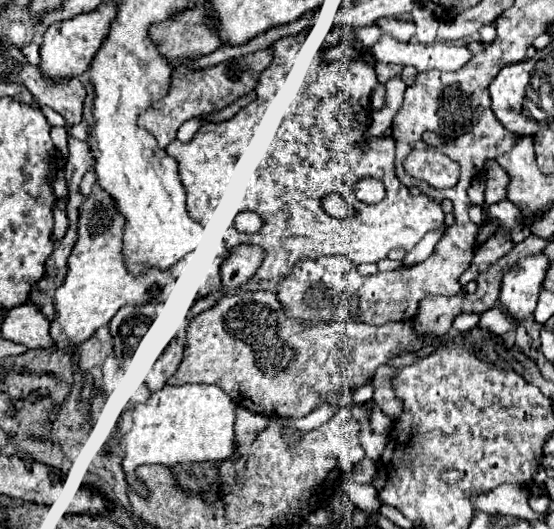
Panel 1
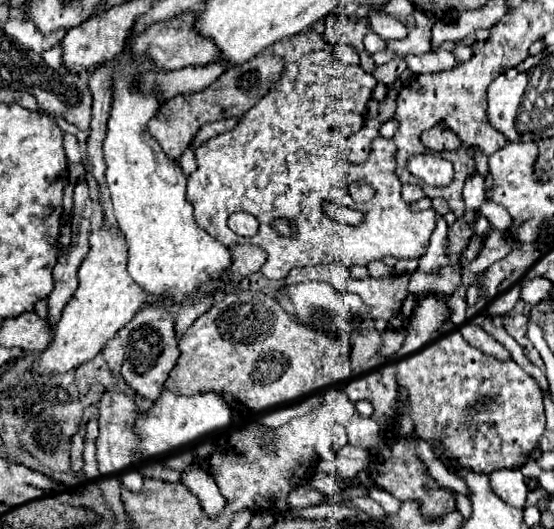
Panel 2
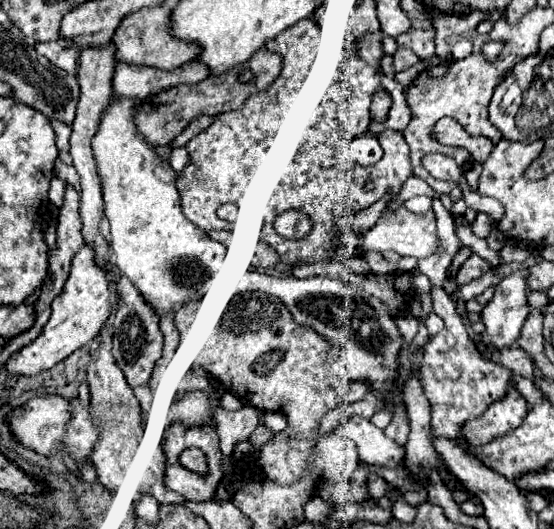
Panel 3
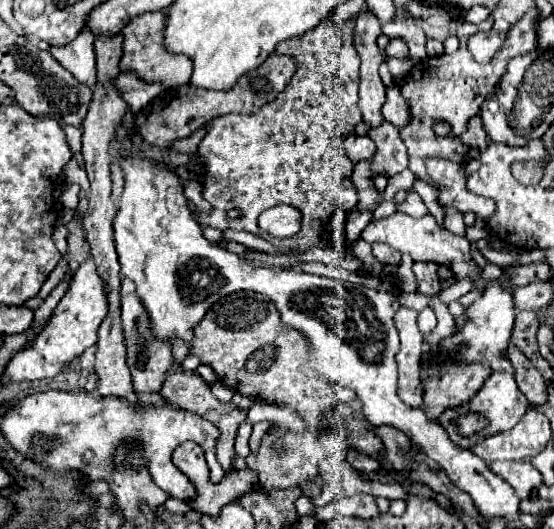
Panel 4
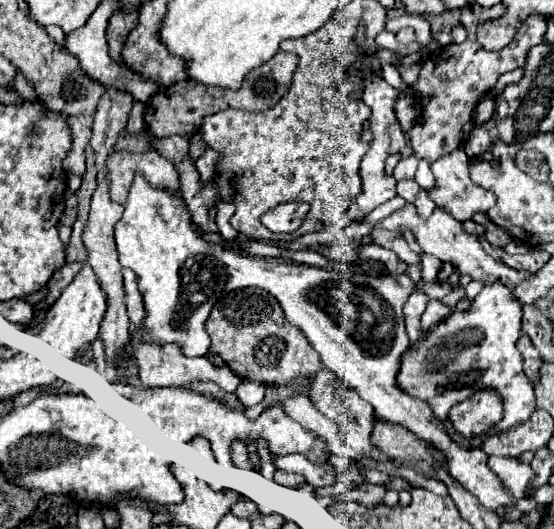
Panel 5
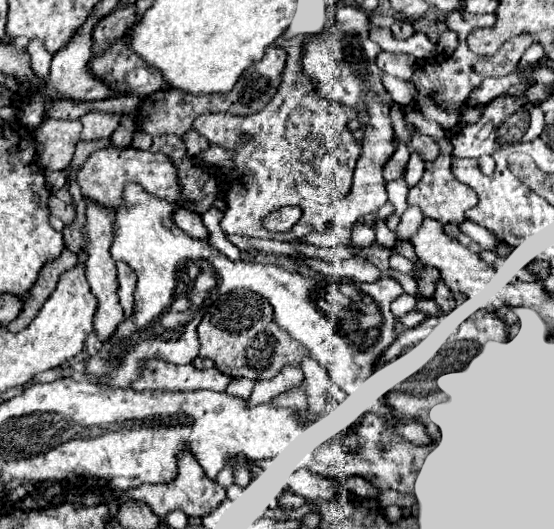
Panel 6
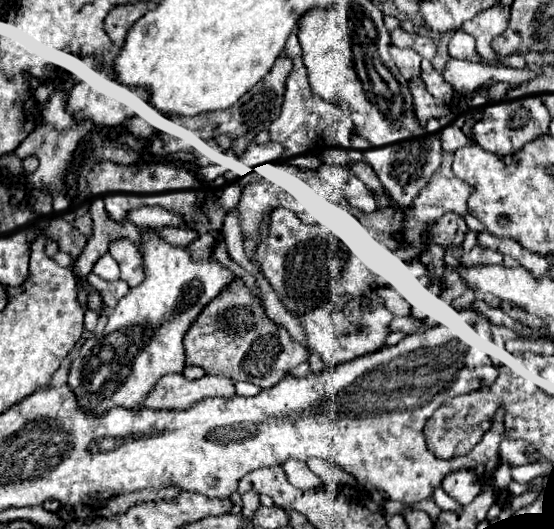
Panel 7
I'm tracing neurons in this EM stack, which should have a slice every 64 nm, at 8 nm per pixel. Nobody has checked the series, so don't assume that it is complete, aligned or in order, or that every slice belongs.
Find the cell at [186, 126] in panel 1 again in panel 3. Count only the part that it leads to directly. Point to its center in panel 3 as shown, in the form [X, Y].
[179, 158]

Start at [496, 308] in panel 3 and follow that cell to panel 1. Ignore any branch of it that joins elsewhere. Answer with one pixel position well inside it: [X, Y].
[522, 284]

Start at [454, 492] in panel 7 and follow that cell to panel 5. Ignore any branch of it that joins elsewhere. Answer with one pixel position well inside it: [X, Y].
[156, 238]

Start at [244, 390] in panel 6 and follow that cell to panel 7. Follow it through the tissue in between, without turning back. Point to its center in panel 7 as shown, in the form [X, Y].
[245, 389]

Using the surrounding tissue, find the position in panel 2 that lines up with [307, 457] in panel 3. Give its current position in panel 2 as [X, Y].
[293, 440]

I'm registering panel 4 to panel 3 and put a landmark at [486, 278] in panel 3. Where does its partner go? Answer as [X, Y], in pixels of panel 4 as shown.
[481, 276]

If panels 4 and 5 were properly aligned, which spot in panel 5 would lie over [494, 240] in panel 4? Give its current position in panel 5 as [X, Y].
[500, 232]

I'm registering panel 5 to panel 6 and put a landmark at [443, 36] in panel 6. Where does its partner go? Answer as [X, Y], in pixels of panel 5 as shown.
[455, 30]

